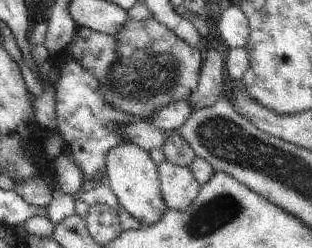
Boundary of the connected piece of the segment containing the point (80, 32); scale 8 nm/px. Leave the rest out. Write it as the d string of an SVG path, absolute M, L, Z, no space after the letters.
M128 18L122 30L112 35L77 28L66 54L80 61L80 65L100 81L102 93L114 109L140 119L154 117L170 103L188 102L197 89L203 65L196 46L182 41L153 18L144 21Z

